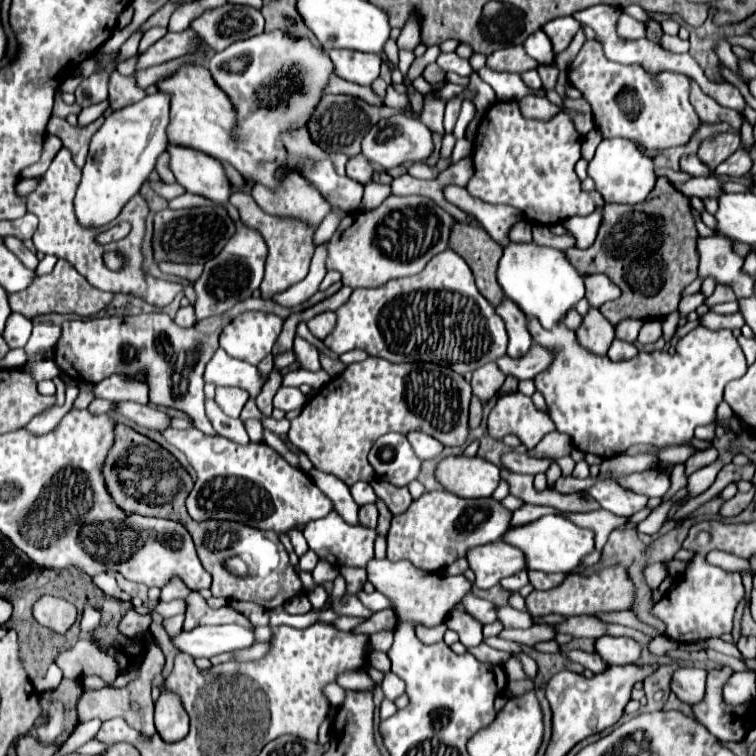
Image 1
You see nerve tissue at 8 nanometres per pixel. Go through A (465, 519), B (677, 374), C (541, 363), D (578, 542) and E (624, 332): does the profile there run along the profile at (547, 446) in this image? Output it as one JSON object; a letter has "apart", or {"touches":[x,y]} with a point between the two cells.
{"A":"apart","B":{"touches":[567,435]},"C":"apart","D":"apart","E":"apart"}

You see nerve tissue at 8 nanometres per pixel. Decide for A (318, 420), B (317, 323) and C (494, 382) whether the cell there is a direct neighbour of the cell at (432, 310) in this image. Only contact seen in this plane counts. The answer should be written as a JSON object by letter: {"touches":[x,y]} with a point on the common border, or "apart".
{"A":{"touches":[417,361]},"B":{"touches":[333,326]},"C":{"touches":[482,365]}}

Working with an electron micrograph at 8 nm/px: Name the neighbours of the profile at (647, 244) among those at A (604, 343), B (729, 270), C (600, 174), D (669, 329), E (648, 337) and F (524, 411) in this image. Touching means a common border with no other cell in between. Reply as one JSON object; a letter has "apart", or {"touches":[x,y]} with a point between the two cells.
{"A":{"touches":[606,318]},"B":{"touches":[697,267]},"C":{"touches":[633,203]},"D":{"touches":[669,313]},"E":{"touches":[652,318]},"F":"apart"}

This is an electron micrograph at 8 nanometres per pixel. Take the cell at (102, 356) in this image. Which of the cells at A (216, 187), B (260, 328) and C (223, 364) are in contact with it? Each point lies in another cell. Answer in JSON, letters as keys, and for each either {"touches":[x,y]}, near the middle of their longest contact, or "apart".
{"A":"apart","B":{"touches":[242,313]},"C":{"touches":[206,365]}}

